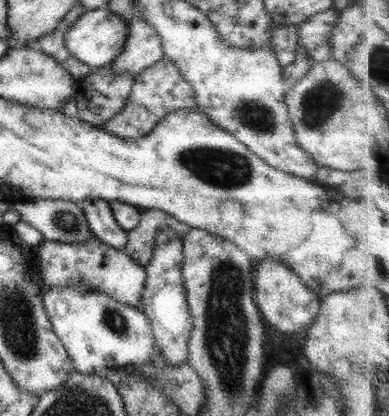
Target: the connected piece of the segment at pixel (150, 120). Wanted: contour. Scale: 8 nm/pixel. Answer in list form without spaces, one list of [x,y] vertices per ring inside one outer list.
[[[164,56],[134,77],[132,89],[125,105],[106,124],[100,126],[100,129],[121,138],[137,139],[147,136],[153,127],[163,122],[165,116],[173,111],[195,109],[195,111],[205,113],[197,105],[194,96],[189,81],[181,76],[176,64],[168,56]]]

